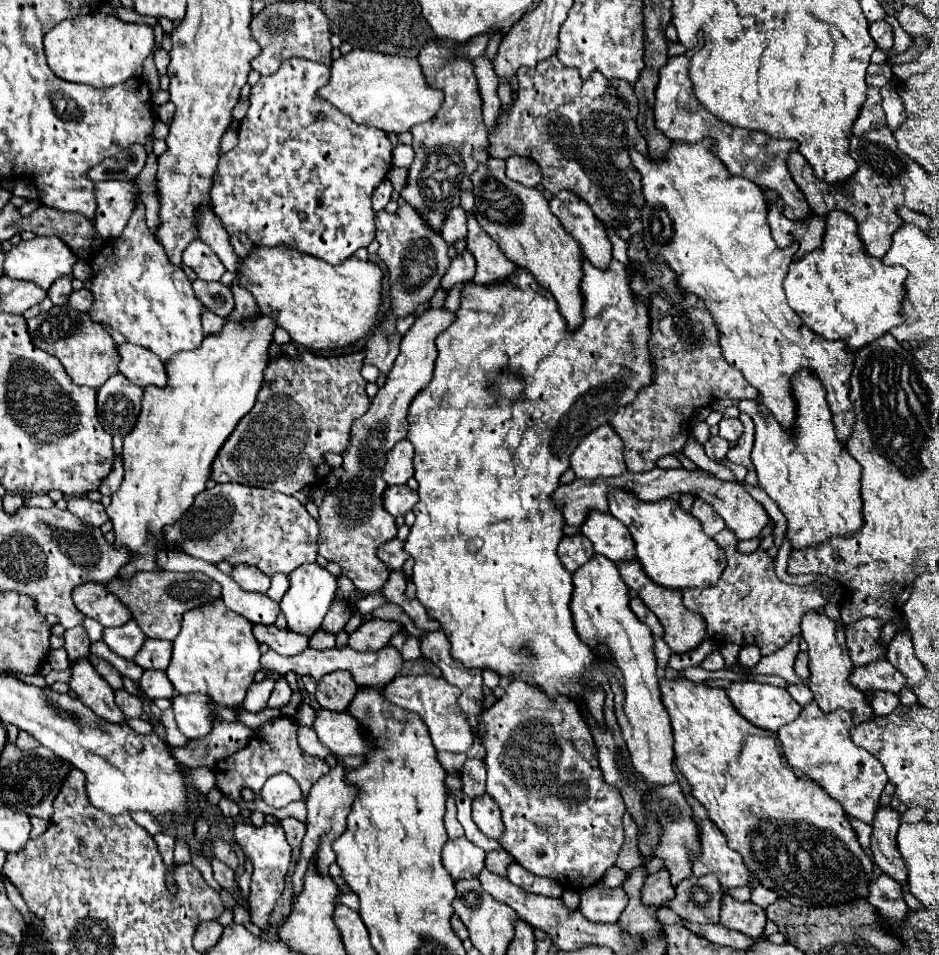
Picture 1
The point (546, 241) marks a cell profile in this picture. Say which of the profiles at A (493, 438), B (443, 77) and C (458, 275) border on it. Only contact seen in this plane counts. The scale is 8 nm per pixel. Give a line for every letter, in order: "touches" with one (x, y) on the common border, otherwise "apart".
A: touches (555, 299)
B: touches (475, 171)
C: apart

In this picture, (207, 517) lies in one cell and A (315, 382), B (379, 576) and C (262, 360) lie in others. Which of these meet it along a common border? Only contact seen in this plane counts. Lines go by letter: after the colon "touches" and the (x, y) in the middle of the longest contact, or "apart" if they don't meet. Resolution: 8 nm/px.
A: touches (255, 487)
B: touches (317, 536)
C: touches (179, 518)

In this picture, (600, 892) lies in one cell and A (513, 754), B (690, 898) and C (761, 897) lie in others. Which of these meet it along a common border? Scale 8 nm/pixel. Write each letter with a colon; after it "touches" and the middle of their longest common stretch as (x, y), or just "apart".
A: touches (589, 886)
B: apart
C: apart

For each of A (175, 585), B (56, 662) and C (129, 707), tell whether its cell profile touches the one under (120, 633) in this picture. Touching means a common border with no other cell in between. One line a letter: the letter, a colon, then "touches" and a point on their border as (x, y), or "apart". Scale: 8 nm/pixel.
A: touches (139, 627)
B: apart
C: apart

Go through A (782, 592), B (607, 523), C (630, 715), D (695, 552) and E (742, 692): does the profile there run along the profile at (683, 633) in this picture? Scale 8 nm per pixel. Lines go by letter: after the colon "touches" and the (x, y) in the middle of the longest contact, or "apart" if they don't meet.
A: touches (694, 611)
B: touches (626, 561)
C: touches (621, 576)
D: touches (654, 581)
E: apart

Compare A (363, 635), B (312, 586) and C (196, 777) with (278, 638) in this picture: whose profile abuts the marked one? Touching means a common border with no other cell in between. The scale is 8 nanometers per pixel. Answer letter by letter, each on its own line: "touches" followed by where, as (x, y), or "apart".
A: apart
B: touches (297, 632)
C: apart

